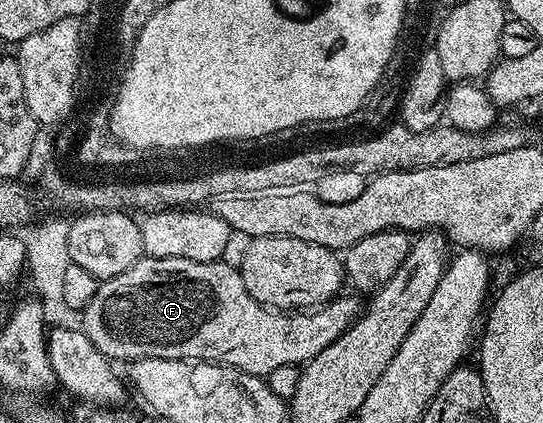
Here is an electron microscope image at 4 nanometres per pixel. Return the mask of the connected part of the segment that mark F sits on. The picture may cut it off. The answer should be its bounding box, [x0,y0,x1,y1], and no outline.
[80,256,363,378]

